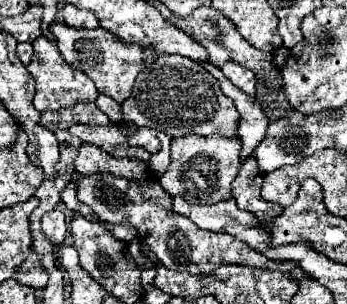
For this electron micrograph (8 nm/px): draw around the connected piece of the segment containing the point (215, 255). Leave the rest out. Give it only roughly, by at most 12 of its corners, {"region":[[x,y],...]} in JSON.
{"region":[[80,175],[78,199],[132,223],[158,261],[208,275],[224,263],[290,271],[172,211],[158,179]]}

